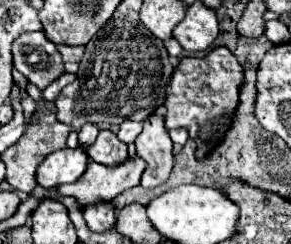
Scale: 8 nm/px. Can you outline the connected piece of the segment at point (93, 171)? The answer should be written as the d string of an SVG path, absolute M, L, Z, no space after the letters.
M135 158L127 160L121 166L101 166L97 162L89 162L83 178L75 180L73 184L57 186L57 194L71 196L79 202L81 208L99 202L111 202L123 190L129 190L139 184L139 178L145 170L145 162Z

